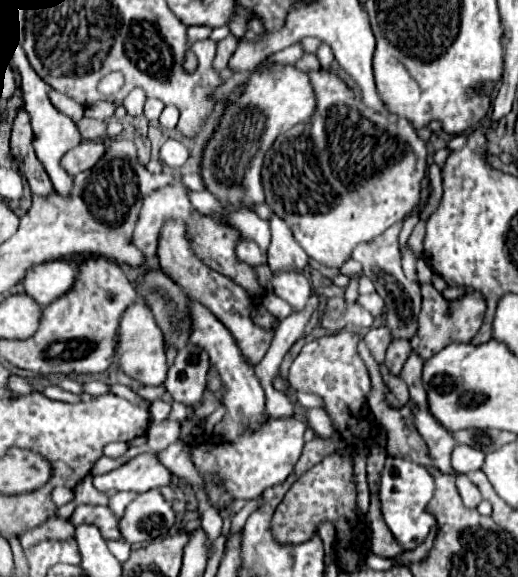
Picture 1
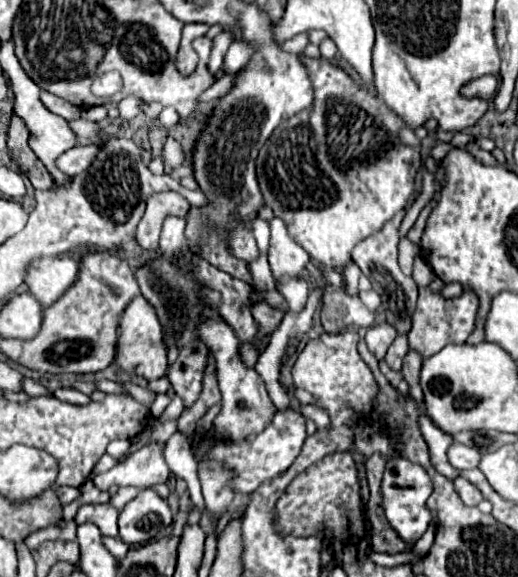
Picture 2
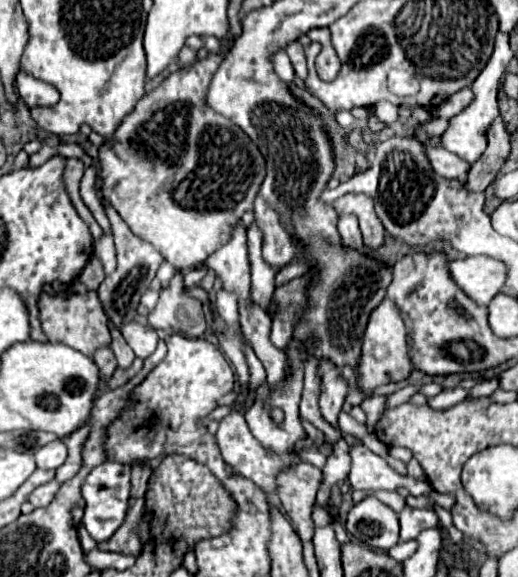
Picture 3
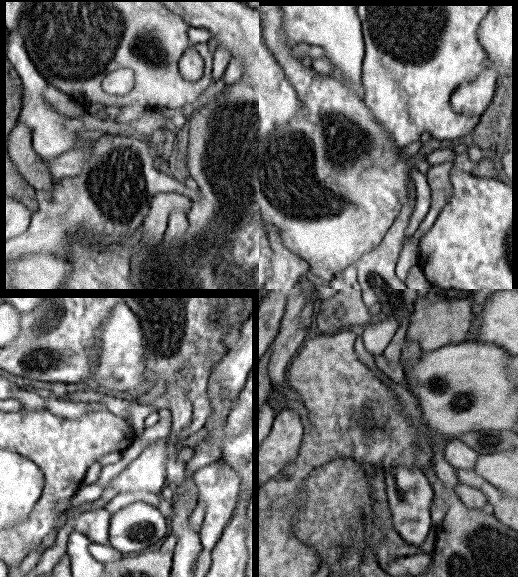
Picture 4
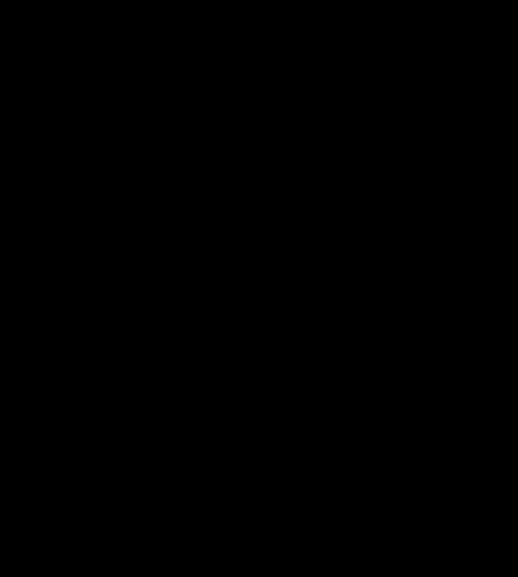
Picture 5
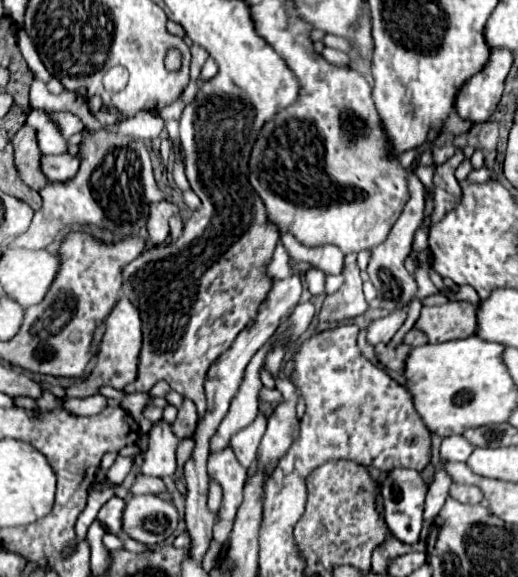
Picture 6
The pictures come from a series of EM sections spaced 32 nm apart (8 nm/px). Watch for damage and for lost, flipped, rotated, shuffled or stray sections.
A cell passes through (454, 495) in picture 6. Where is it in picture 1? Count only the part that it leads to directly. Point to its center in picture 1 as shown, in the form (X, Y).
(469, 492)

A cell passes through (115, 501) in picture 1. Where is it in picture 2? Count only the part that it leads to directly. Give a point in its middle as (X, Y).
(120, 500)

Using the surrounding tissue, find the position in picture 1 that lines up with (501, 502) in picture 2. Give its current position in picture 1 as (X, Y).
(502, 504)

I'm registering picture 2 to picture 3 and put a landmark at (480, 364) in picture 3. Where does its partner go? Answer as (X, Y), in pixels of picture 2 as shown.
(45, 366)

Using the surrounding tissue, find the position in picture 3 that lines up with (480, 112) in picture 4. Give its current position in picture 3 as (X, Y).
(30, 108)

